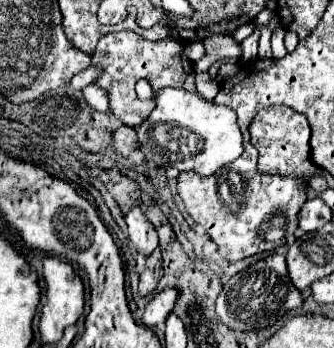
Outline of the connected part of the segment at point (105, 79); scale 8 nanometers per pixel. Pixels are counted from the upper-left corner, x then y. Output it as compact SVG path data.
M121 31L121 33L109 33L101 37L95 53L93 53L93 65L101 67L101 75L95 81L95 85L103 87L109 91L109 101L111 101L111 113L129 127L139 127L151 109L155 107L155 97L149 101L137 99L135 85L141 79L147 79L149 85L159 93L165 87L183 87L187 75L193 73L193 63L187 61L183 53L183 45L175 39L161 39L161 41L147 41L139 37L133 31Z

